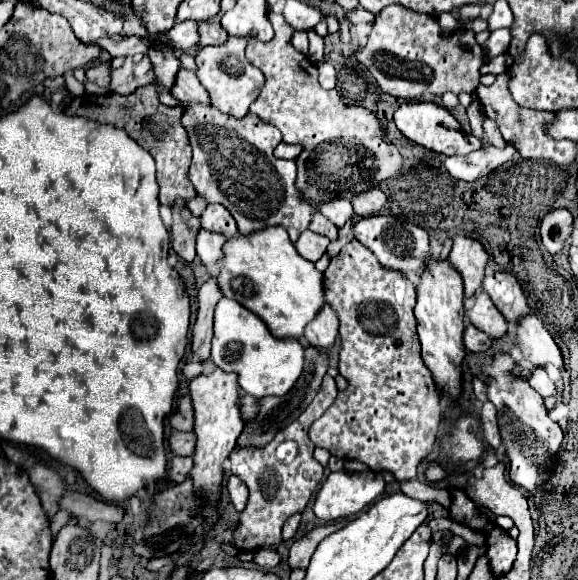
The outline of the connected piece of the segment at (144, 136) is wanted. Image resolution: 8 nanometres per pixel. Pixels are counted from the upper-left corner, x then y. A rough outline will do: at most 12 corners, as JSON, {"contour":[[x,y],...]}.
{"contour":[[154,86],[82,94],[68,114],[124,128],[156,160],[158,200],[196,196],[182,110]]}

